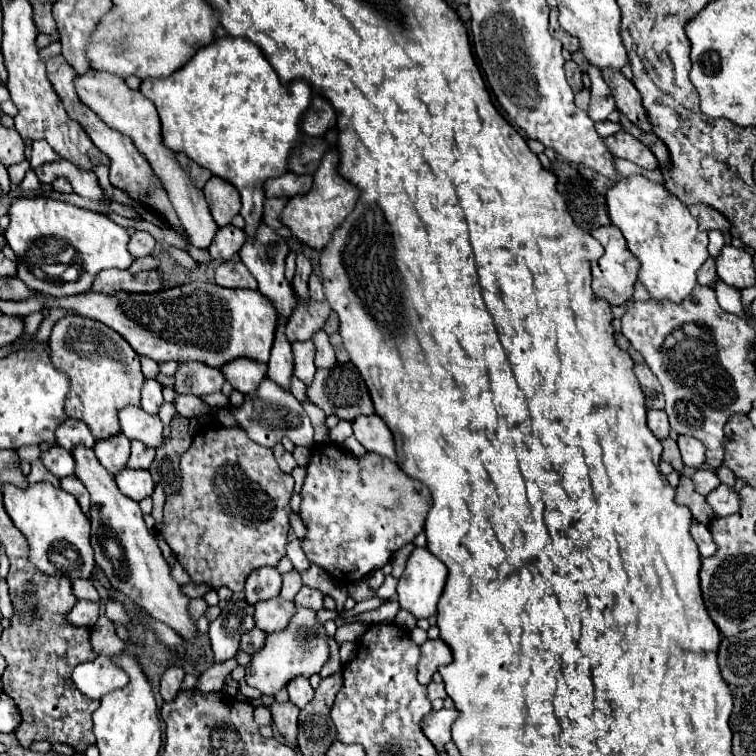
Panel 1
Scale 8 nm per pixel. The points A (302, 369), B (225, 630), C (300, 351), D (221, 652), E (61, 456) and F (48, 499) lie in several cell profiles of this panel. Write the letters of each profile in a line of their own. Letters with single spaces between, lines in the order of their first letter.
A C
B D
E
F

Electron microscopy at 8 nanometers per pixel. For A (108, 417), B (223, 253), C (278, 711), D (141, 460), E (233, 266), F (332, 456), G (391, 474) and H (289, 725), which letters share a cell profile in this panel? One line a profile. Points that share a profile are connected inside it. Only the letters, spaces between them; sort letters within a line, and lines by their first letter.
A
B
C H
D
E
F G

